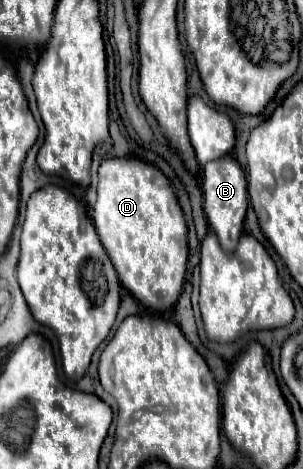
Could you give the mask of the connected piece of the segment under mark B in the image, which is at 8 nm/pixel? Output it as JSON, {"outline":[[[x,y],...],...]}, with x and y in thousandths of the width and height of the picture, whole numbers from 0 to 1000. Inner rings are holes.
{"outline":[[[736,333],[670,354],[670,422],[670,448],[683,456],[696,490],[723,503],[723,516],[749,537],[776,533],[776,520],[802,495],[802,469],[815,448],[815,375],[769,333]]]}

